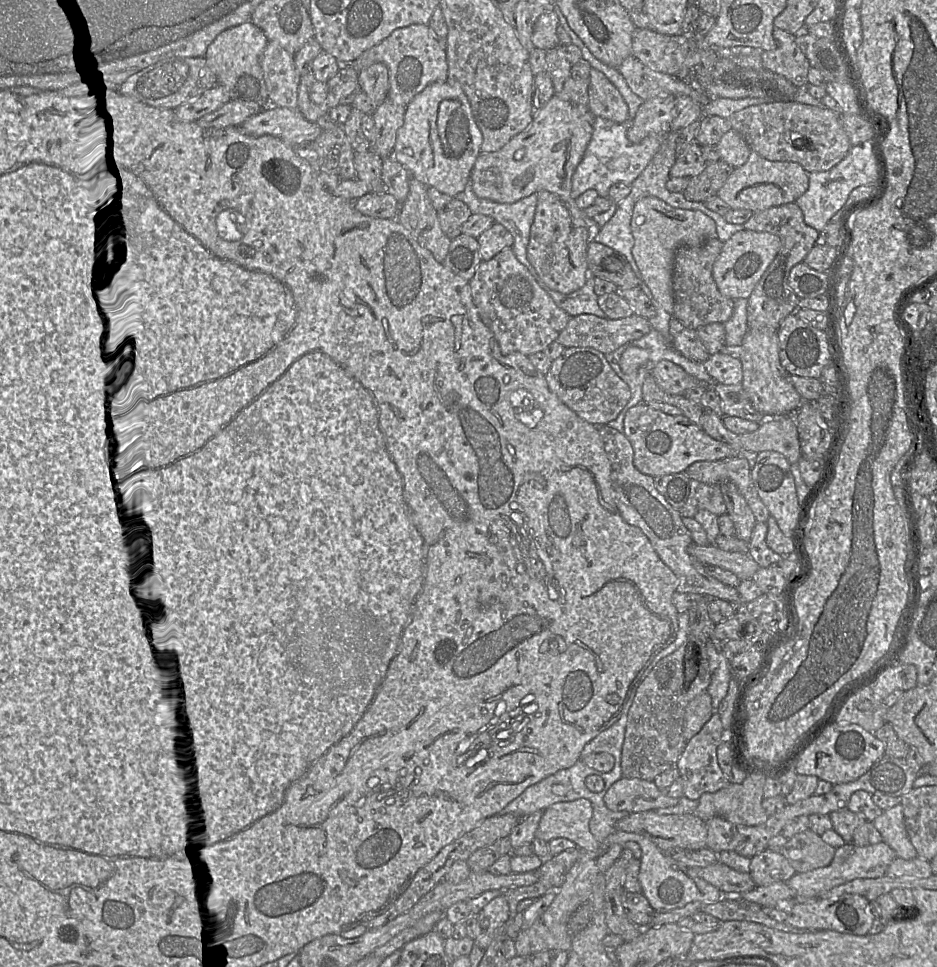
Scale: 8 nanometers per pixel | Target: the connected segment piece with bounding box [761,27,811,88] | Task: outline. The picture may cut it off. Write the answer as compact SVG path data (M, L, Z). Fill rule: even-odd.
M774 27L773 37L777 48L762 52L764 68L785 77L797 88L806 88L811 66L796 43L796 35Z

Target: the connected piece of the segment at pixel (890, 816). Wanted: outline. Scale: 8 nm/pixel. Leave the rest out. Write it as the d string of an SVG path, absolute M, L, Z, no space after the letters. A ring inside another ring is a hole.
M901 804L884 810L873 824L882 835L883 841L894 850L896 857L910 860L918 856L906 830Z

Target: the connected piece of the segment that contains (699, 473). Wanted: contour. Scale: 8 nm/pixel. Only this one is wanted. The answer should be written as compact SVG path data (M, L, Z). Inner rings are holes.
M735 456L716 461L697 461L685 474L691 480L714 485L723 481L733 482L746 500L757 522L767 522L769 510L762 502L751 479L751 468L746 458Z

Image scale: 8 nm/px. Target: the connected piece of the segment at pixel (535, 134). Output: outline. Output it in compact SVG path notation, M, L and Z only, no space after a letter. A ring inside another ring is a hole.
M553 95L534 115L525 130L515 135L498 151L478 155L470 175L473 192L481 199L510 204L546 190L560 198L575 226L584 227L591 234L597 233L601 227L571 197L572 176L591 139L594 118L589 109L579 109Z

